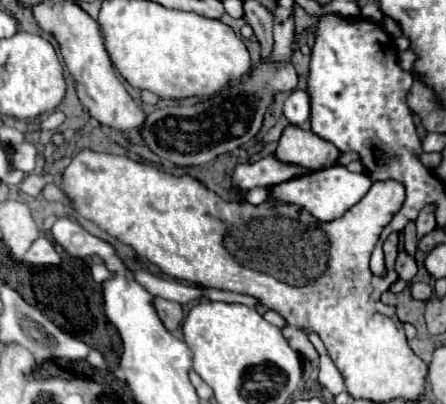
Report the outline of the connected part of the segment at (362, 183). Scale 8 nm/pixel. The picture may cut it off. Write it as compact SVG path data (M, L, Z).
M334 165L322 171L314 171L284 183L278 183L272 187L270 199L274 201L284 201L284 203L296 203L304 209L308 209L316 219L329 222L342 217L352 205L356 205L372 187L372 181L368 175L364 173L350 173L346 167L342 165Z

